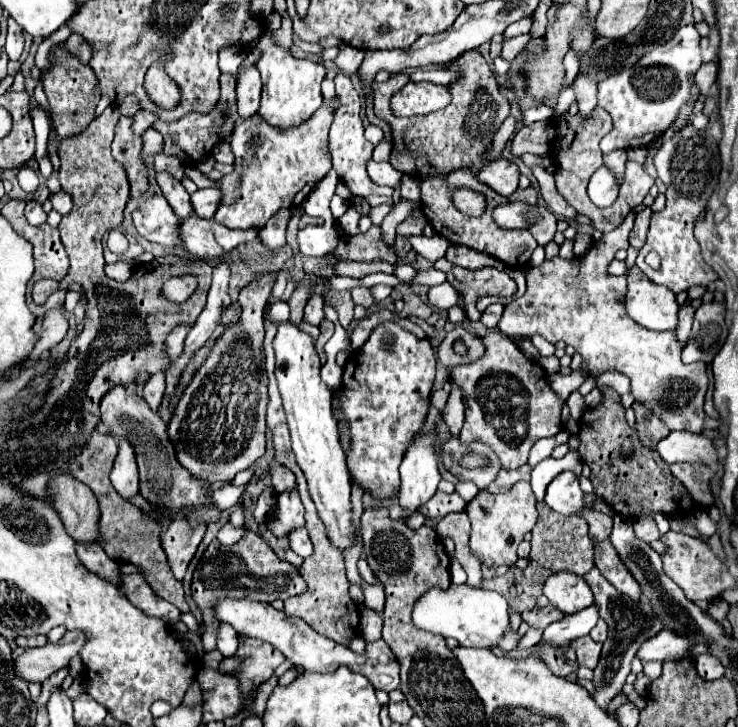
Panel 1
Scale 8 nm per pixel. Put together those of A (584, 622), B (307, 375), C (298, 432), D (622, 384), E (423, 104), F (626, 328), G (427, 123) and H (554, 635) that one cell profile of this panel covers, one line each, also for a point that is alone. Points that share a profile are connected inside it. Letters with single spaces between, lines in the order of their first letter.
A H
B C
D
E
F
G

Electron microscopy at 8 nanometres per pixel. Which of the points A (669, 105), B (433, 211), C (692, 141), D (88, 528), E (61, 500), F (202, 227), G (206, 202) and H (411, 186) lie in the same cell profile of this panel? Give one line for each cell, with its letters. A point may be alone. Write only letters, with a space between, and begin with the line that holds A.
A
B
C
D E
F
G
H

